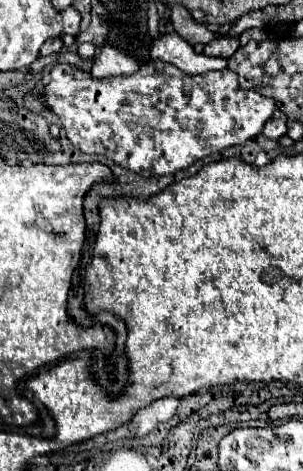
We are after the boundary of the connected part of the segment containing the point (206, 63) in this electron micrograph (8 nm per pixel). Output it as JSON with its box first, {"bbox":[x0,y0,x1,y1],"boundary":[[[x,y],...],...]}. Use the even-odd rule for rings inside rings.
{"bbox":[149,33,227,75],"boundary":[[[165,33],[153,39],[149,45],[149,57],[171,63],[181,71],[193,73],[193,75],[227,67],[225,57],[209,57],[203,53],[195,53],[192,45],[177,33]]]}

